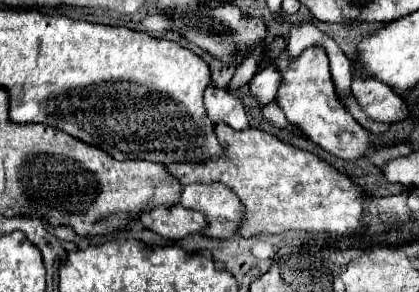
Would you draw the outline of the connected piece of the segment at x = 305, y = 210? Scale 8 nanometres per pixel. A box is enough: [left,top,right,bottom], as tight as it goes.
[166,122,364,238]

